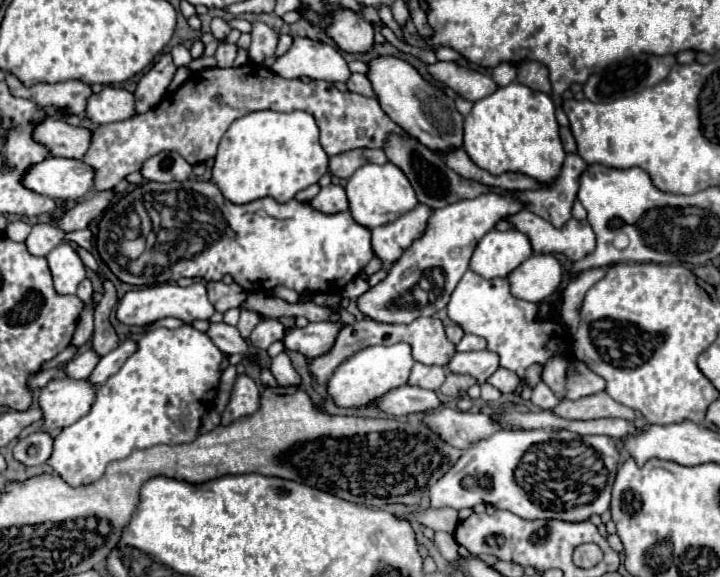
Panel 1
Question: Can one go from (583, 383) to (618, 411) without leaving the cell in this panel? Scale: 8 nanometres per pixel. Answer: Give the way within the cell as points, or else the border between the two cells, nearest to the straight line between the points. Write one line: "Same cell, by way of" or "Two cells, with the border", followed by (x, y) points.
Two cells, with the border (566, 399), (578, 400), (579, 398), (584, 398), (585, 396), (590, 396), (591, 394), (596, 394), (597, 392), (602, 392), (603, 390), (605, 390)

